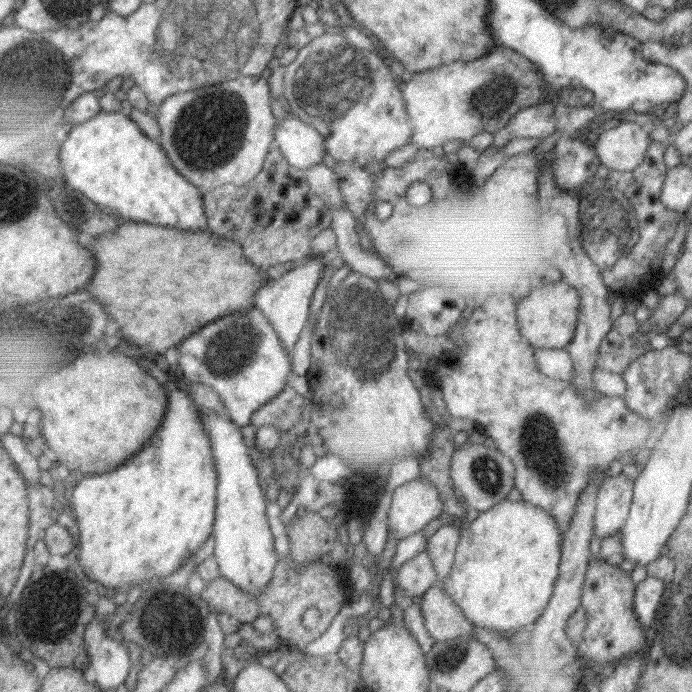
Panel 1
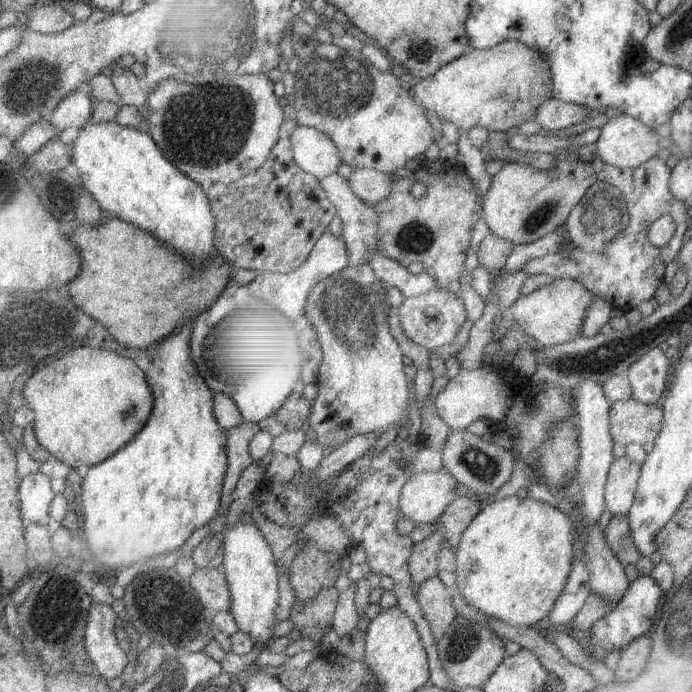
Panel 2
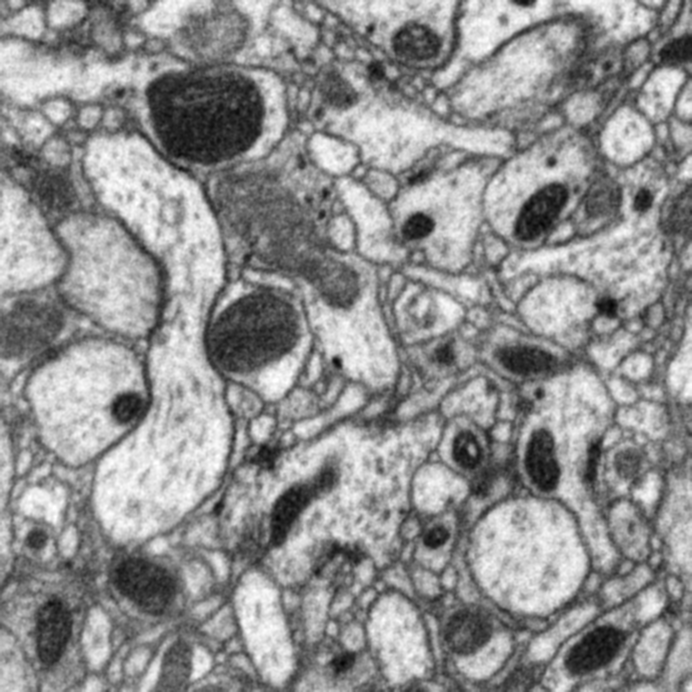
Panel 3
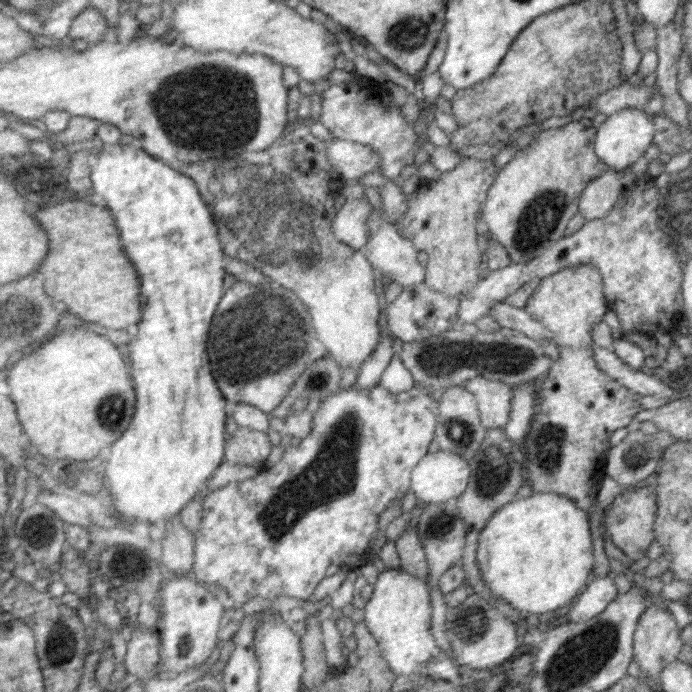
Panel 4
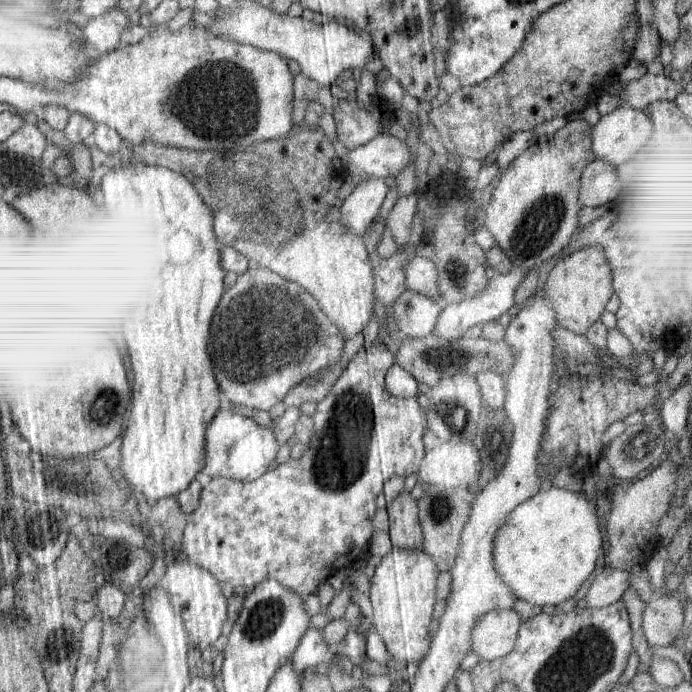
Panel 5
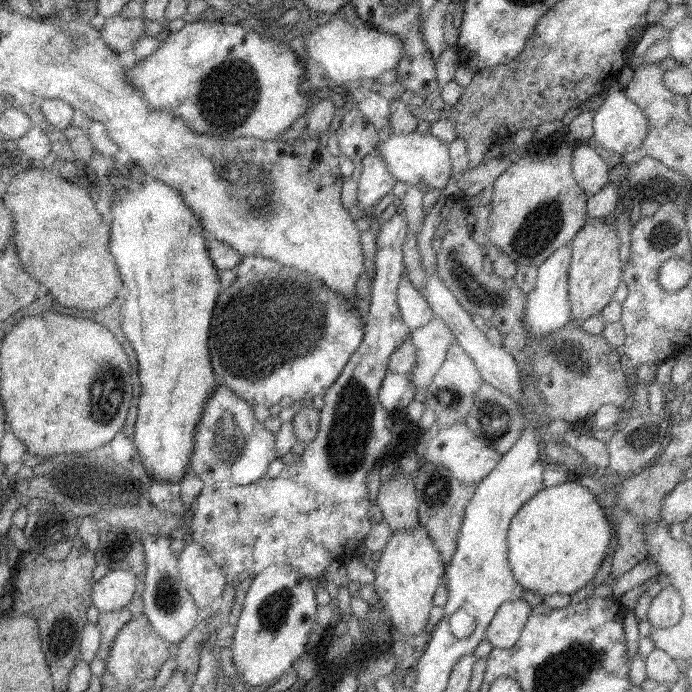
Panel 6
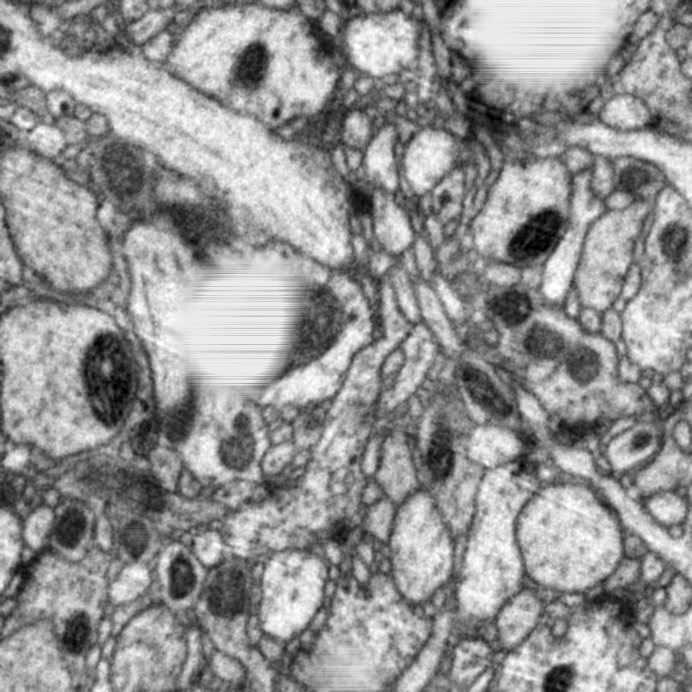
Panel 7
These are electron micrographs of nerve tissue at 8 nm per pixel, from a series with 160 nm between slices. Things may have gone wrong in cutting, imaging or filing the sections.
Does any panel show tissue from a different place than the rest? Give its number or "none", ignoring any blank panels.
none

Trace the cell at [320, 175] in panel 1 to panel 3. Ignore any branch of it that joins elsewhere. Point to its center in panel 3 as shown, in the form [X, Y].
[375, 240]

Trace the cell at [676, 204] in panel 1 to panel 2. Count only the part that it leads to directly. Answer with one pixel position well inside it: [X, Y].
[688, 176]

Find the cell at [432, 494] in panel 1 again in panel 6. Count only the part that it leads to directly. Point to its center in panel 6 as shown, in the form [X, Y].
[467, 458]

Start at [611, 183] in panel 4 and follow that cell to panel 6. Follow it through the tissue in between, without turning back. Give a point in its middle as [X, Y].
[590, 172]

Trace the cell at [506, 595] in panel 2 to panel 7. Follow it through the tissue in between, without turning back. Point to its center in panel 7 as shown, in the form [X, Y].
[572, 537]

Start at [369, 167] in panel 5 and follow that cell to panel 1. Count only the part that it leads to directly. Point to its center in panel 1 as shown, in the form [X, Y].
[300, 145]

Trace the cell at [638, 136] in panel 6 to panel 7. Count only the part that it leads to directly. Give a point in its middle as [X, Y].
[626, 112]

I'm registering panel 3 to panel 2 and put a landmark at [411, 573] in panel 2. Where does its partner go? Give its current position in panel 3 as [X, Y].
[410, 573]

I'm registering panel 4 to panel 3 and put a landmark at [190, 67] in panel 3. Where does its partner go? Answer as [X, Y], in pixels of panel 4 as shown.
[189, 71]

